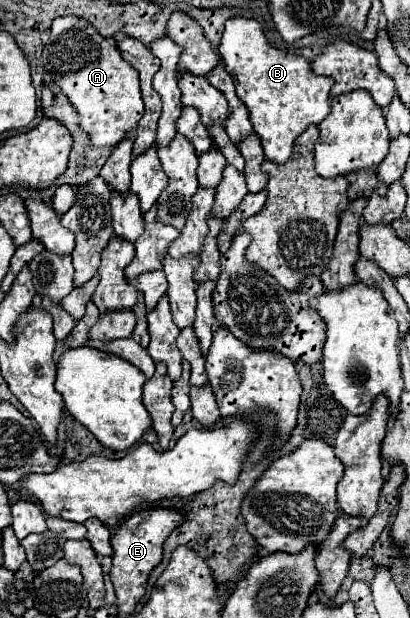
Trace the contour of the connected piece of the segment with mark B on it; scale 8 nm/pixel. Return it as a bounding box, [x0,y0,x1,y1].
[219,16,333,164]

